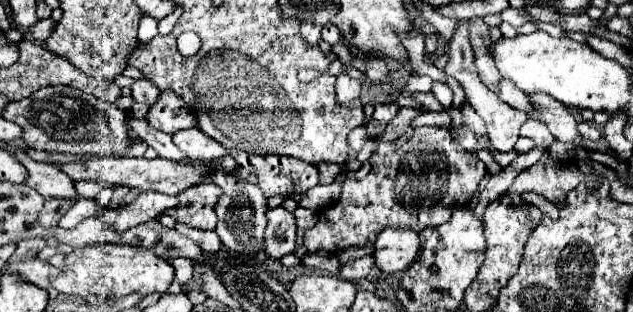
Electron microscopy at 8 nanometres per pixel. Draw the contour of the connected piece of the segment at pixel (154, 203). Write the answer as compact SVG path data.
M146 191L146 193L140 193L136 201L128 203L124 207L118 207L114 211L106 211L102 215L102 219L106 223L114 225L114 229L120 233L120 231L126 231L148 219L156 219L160 213L164 213L176 205L178 205L178 197Z

